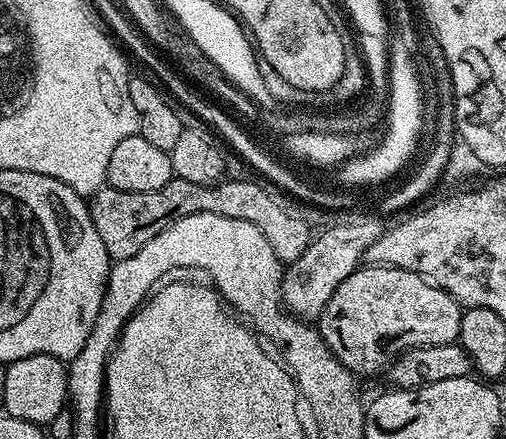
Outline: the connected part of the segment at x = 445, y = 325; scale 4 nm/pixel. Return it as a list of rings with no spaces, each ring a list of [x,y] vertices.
[[[370,265],[358,267],[351,276],[343,279],[343,283],[339,283],[339,287],[335,291],[335,295],[331,295],[331,299],[327,303],[327,307],[321,313],[319,318],[319,337],[320,340],[327,343],[327,347],[339,359],[339,363],[346,365],[354,375],[362,375],[361,373],[377,373],[393,364],[401,354],[406,353],[408,349],[418,349],[424,345],[451,345],[459,338],[459,327],[461,326],[462,306],[458,305],[457,300],[451,295],[447,295],[441,288],[432,281],[425,280],[420,273],[412,273],[411,271],[403,271],[396,269],[390,265]]]

